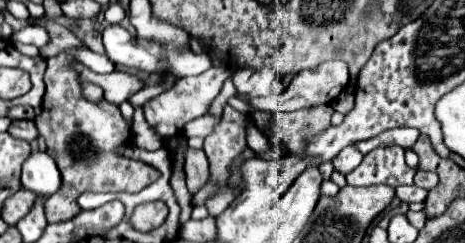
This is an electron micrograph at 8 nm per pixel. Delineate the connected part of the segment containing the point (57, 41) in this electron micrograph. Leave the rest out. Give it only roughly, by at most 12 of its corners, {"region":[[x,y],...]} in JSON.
{"region":[[29,19],[49,31],[51,43],[41,49],[45,59],[67,47],[83,47],[69,29],[47,19]]}

